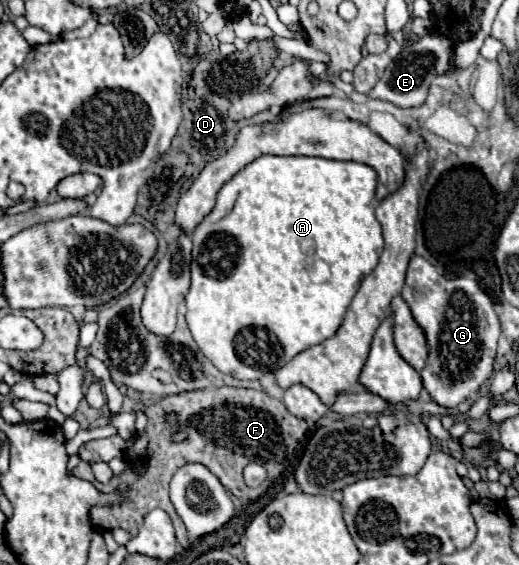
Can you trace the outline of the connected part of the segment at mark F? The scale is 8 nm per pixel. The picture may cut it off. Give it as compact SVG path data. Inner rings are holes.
M210 388L210 390L196 390L196 392L186 392L186 394L176 394L162 398L160 402L148 406L144 410L148 416L148 428L140 434L134 436L134 458L126 454L128 468L122 476L114 476L108 484L100 484L88 462L80 462L74 468L74 476L82 480L90 480L100 492L110 494L110 492L128 492L128 500L120 504L110 504L110 506L94 506L90 510L92 524L96 528L124 528L132 536L140 530L142 518L154 510L162 508L168 512L168 516L174 522L176 528L176 540L182 548L190 546L188 532L182 524L182 520L176 516L170 498L168 498L168 484L174 472L188 464L188 462L198 462L204 464L220 482L222 486L232 492L236 498L244 500L256 500L266 488L278 480L284 470L290 468L292 460L296 458L296 450L306 438L308 424L304 420L298 420L294 414L286 410L286 406L274 398L268 398L260 390L246 390L246 388ZM166 412L176 412L180 418L180 426L188 428L188 438L184 442L174 442L170 438L170 432L174 426L170 426L164 420ZM232 440L232 442L228 442ZM248 462L260 462L268 468L270 476L266 484L260 484L258 488L246 488L242 484L242 466ZM142 464L146 468L144 476L138 476L134 468ZM166 504L166 506L164 506Z

